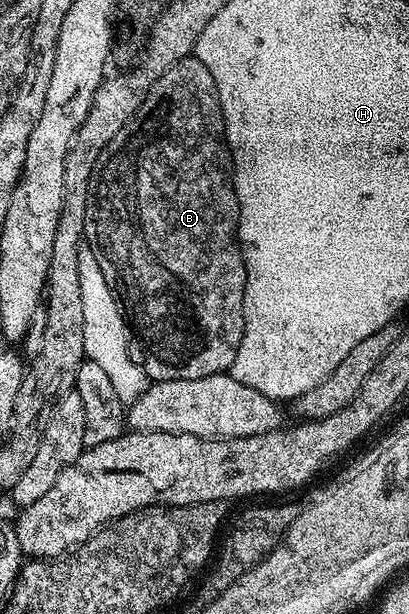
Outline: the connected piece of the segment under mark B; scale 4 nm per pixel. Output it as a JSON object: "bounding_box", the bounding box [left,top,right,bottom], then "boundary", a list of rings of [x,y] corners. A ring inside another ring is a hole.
{"bounding_box":[85,57,249,382],"boundary":[[[196,57],[180,60],[154,87],[146,93],[140,108],[112,136],[112,140],[102,150],[88,192],[86,209],[85,241],[96,248],[100,272],[108,280],[114,297],[118,299],[123,315],[132,335],[132,346],[136,351],[136,361],[146,371],[147,379],[155,382],[164,380],[196,380],[213,374],[224,374],[236,360],[240,340],[243,339],[246,323],[246,297],[249,290],[249,267],[246,260],[245,242],[242,239],[242,198],[238,192],[238,158],[234,157],[234,142],[230,142],[230,126],[227,126],[226,108],[223,106],[218,80],[211,73],[206,62],[200,64]]]}

